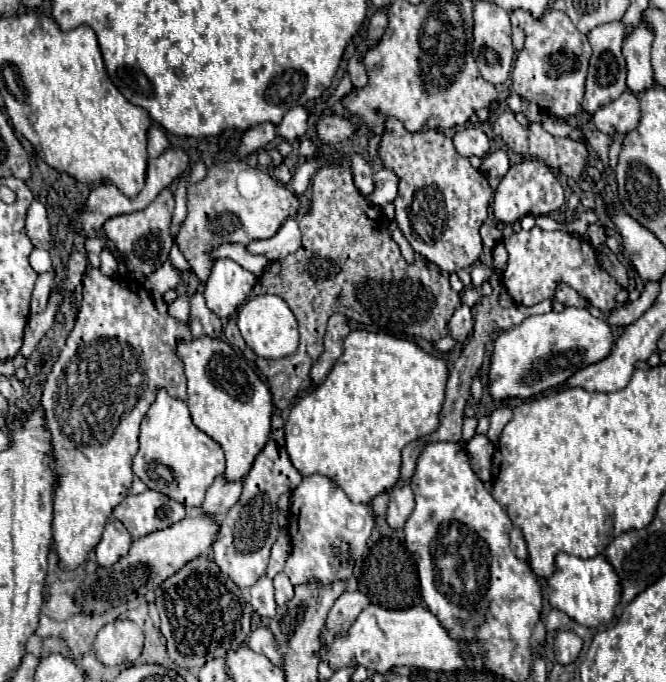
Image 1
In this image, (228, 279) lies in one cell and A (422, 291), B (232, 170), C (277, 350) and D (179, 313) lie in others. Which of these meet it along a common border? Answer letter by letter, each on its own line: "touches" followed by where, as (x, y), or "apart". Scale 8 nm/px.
A: touches (254, 284)
B: touches (209, 272)
C: touches (240, 306)
D: apart

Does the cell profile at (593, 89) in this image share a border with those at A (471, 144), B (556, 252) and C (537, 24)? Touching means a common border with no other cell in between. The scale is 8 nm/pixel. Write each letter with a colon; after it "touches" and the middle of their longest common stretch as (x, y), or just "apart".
A: apart
B: apart
C: touches (587, 73)

